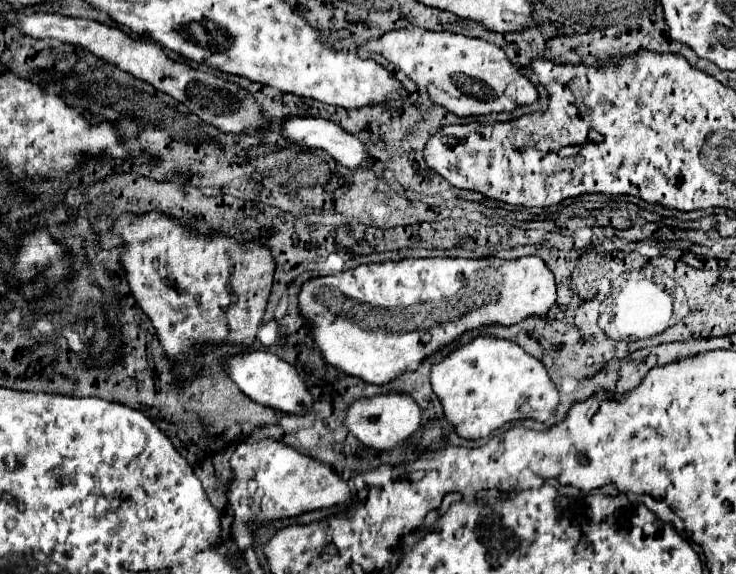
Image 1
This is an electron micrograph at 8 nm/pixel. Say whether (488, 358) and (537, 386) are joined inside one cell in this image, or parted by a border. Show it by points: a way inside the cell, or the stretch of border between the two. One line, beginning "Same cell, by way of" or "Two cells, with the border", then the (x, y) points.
Same cell, by way of (516, 373)

